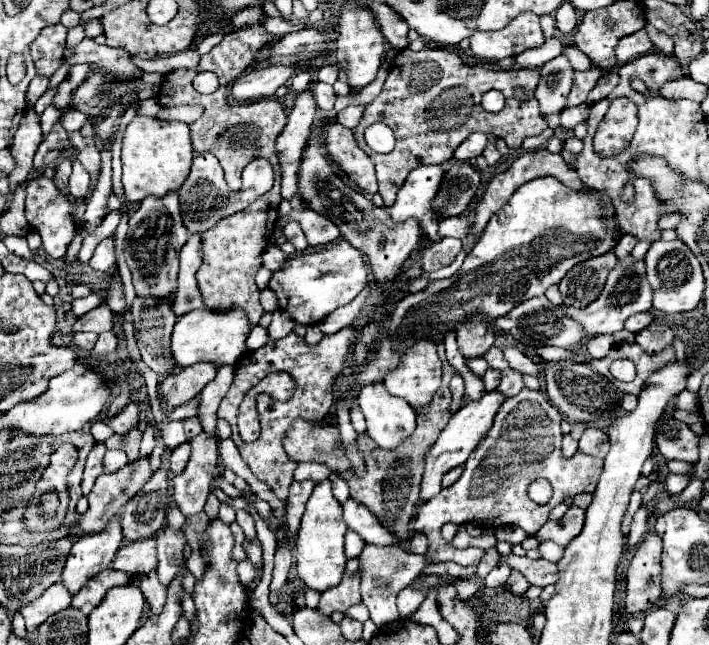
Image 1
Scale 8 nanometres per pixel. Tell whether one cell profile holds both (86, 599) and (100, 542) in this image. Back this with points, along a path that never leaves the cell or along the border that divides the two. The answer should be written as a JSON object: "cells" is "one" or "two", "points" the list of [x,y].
{"cells":"two","points":[[72,596],[77,596],[77,593],[95,575],[98,575],[106,568],[110,568]]}

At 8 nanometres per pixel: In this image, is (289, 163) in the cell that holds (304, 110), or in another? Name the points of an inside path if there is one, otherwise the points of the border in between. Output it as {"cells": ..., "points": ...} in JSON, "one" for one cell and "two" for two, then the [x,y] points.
{"cells":"one","points":[[308,113]]}

